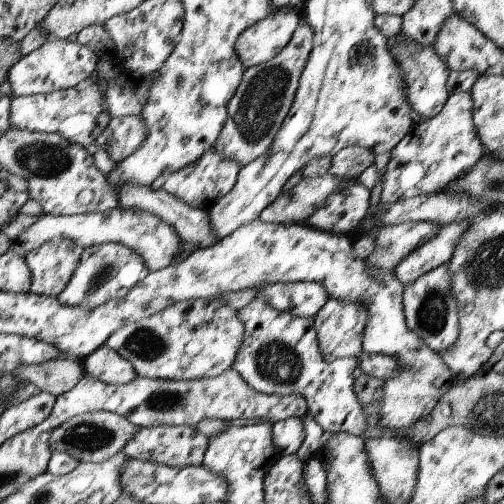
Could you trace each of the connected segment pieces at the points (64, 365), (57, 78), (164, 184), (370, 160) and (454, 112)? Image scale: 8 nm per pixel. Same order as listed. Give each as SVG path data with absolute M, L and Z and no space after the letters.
M65 357L48 360L44 364L20 366L11 372L22 381L30 382L40 391L47 391L54 397L65 394L85 376L79 360Z
M48 40L43 46L25 55L8 72L8 84L12 89L11 97L49 94L67 90L83 82L96 72L99 59L89 47L70 40Z
M208 148L200 160L171 174L168 172L160 174L160 177L156 178L151 186L152 190L164 190L164 192L184 200L189 206L210 210L218 199L222 199L236 185L241 168L242 164L236 162L234 158L222 158L222 154L218 154L214 148Z
M355 145L334 154L329 174L338 178L358 180L360 175L375 162L372 150Z
M469 92L455 93L449 96L448 101L442 106L442 111L438 112L437 116L424 120L422 124L413 123L408 134L391 151L391 160L384 170L385 174L382 178L382 195L379 203L382 206L384 204L392 206L398 200L442 191L446 186L450 186L456 178L460 178L468 170L472 170L472 166L485 154L474 127L473 112L471 94Z

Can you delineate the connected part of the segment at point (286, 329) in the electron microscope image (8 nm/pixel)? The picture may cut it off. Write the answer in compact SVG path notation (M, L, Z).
M262 298L240 308L238 318L244 324L244 338L232 369L248 386L263 394L292 394L304 398L307 414L312 415L325 434L346 432L366 439L367 416L353 390L353 372L360 364L359 357L326 362L320 354L314 319L296 317L293 312L280 312Z

